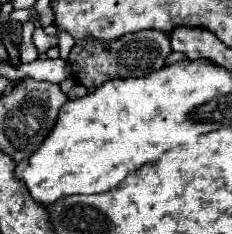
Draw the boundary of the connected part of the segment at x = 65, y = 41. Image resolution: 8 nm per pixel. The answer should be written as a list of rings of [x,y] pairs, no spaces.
[[[60,31],[60,33],[58,33],[58,49],[60,58],[67,60],[72,45],[74,45],[74,37],[72,37],[68,31]]]

